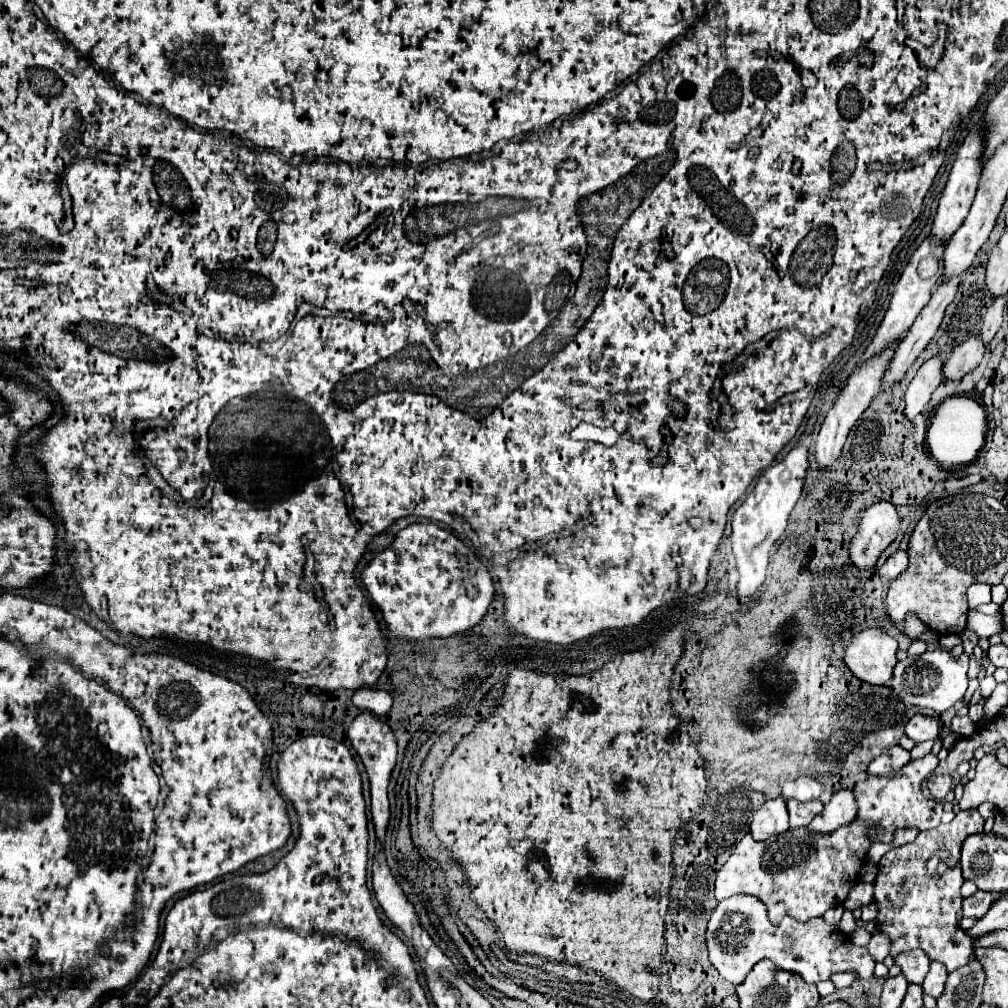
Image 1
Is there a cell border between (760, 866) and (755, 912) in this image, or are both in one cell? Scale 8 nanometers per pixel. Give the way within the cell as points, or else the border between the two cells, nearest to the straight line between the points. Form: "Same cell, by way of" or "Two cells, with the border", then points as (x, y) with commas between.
Two cells, with the border (719, 901), (740, 894), (755, 896), (761, 903), (765, 904), (767, 919), (777, 927), (783, 923), (785, 918), (806, 923), (808, 920), (822, 917)

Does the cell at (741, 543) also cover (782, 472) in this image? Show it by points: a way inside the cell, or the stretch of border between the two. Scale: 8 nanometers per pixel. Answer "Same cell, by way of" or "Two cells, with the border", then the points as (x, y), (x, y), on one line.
Same cell, by way of (770, 514)

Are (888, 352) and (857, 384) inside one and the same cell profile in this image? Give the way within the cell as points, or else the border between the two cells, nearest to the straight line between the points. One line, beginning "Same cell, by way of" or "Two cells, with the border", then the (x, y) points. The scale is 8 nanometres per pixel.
Same cell, by way of (876, 372)

